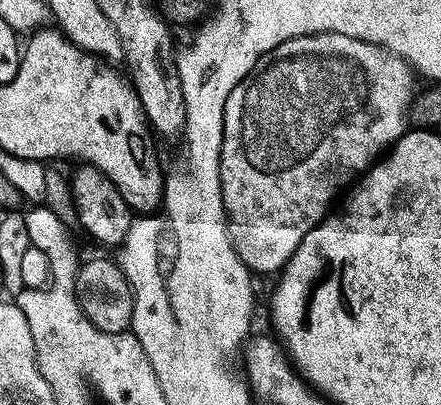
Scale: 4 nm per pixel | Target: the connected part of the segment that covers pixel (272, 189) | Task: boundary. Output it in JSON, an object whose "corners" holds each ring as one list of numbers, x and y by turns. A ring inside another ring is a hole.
{"corners":[[311,33,308,37,293,37,280,43,280,47,263,55,256,63,256,67,252,67,250,74,240,83,236,83,236,87,232,87,232,95,228,95,228,99,224,103,224,139,220,151,220,183,222,184,222,207,228,218,228,228,234,242,234,250,238,252,238,257,246,264,247,269,255,274,274,272,277,274,285,269,288,259,296,251,296,247,300,247,304,235,308,235,308,231,316,228,331,212,330,200,338,192,341,194,355,178,365,173,371,165,379,160,383,150,393,146,394,142,407,132,408,110,416,92,414,77,416,78,416,73,411,65,404,58,396,56,395,53,384,47,360,39,352,39,348,35,339,33]]}

